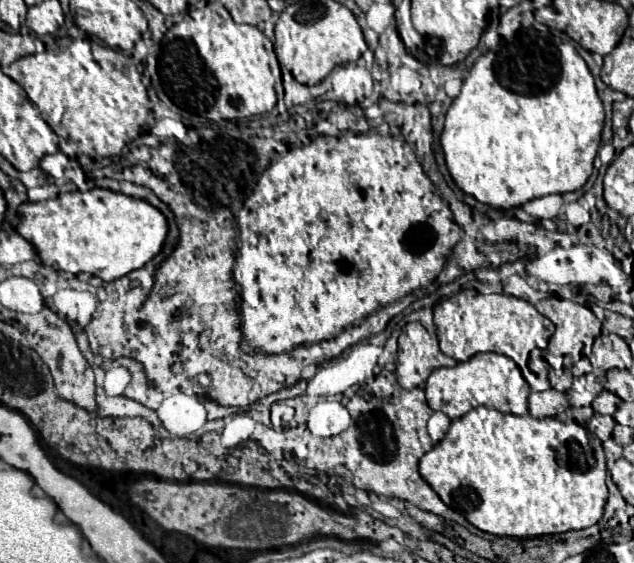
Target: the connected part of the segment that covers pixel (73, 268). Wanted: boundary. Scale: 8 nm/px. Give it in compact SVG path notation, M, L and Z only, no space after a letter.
M92 188L88 192L60 192L56 198L42 202L24 202L18 208L16 232L36 248L42 264L72 274L94 274L112 282L152 260L166 240L168 226L164 214L148 202Z

